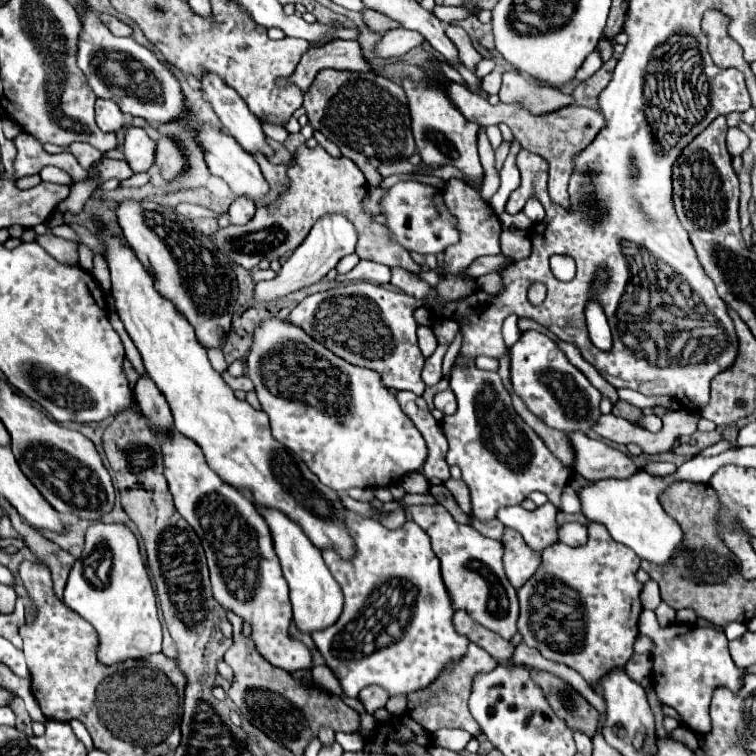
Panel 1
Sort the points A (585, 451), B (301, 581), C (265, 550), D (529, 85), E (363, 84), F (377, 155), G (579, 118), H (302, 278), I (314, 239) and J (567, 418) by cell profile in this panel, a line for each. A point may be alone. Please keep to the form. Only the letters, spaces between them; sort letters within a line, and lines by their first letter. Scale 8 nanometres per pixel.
A
B
C
D
E F
G
H I
J

